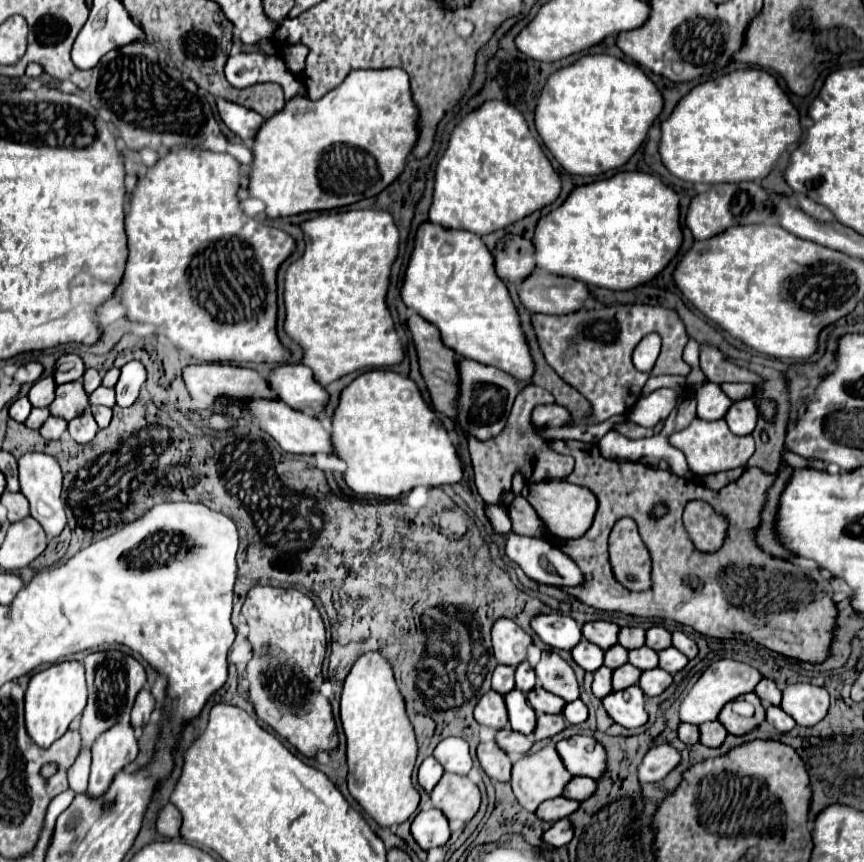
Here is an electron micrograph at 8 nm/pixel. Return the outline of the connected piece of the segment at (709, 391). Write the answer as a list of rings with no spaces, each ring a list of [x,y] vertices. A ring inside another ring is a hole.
[[[703,383],[699,387],[699,393],[697,393],[697,415],[701,419],[707,421],[721,419],[731,405],[733,405],[733,399],[729,399],[719,385]]]

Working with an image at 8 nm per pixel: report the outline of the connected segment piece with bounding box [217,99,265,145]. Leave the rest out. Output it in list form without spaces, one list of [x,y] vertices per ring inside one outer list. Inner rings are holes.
[[[225,99],[217,101],[217,109],[221,113],[223,123],[235,133],[239,135],[245,145],[253,145],[253,137],[257,135],[257,131],[261,129],[261,123],[265,121],[261,115],[257,115],[253,109],[245,109],[237,103],[229,103]]]

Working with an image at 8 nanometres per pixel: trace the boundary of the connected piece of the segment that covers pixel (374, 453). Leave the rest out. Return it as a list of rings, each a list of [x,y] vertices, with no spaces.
[[[389,369],[367,371],[343,389],[339,407],[333,417],[333,447],[335,455],[347,461],[345,481],[357,495],[399,497],[403,493],[409,493],[417,485],[441,487],[465,479],[463,463],[455,443],[449,437],[449,431],[437,419],[431,405],[423,399],[415,381]]]

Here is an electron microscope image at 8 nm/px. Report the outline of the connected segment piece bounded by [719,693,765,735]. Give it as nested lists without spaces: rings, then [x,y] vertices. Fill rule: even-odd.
[[[749,693],[749,695],[745,695],[743,699],[755,705],[755,715],[753,715],[753,717],[745,719],[745,717],[735,715],[735,713],[731,711],[731,705],[727,705],[727,707],[721,711],[721,715],[719,715],[719,721],[723,723],[723,727],[725,727],[731,735],[745,735],[745,733],[753,731],[755,727],[759,727],[759,725],[765,721],[765,709],[763,709],[759,697],[757,697],[755,693]]]

